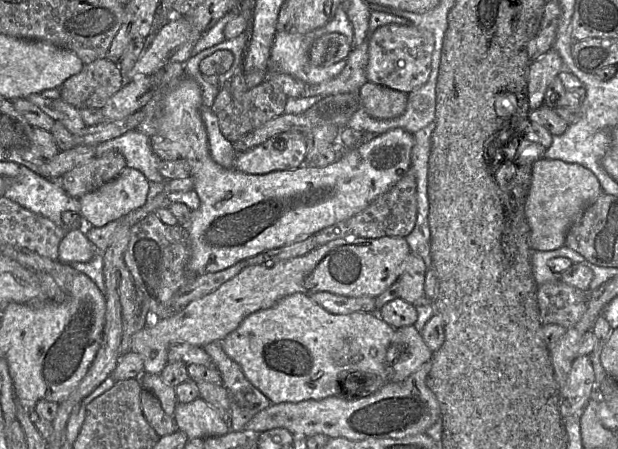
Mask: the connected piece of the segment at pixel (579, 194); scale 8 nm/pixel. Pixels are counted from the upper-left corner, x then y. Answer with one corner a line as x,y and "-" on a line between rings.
545,157
535,161
532,164
532,179
524,206
525,217
530,226
530,248
533,251
552,251
563,247
570,227
602,193
596,176
579,164

